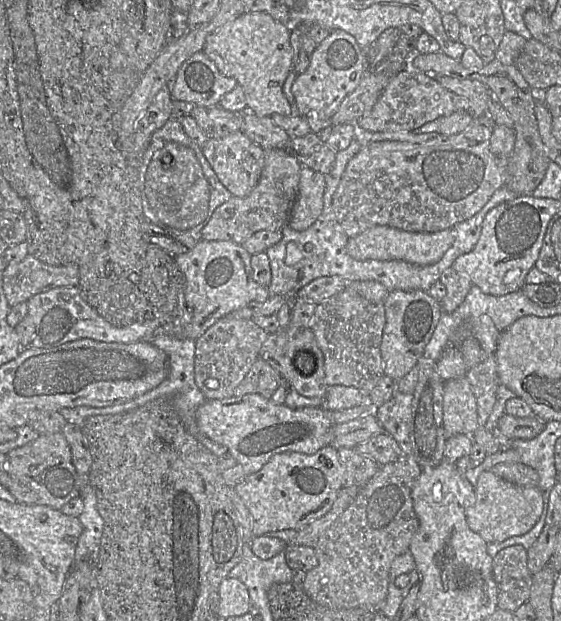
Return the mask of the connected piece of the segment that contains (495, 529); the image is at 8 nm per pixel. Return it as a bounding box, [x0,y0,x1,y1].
[466,471,543,543]

